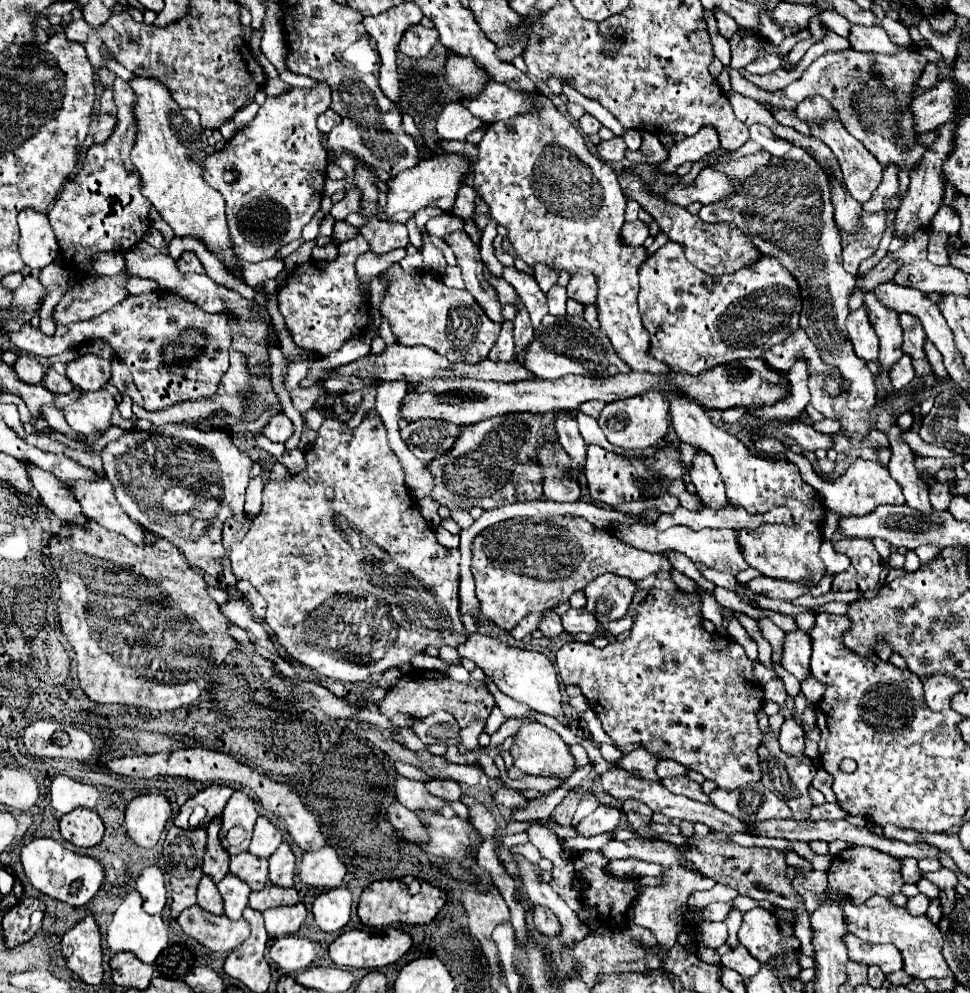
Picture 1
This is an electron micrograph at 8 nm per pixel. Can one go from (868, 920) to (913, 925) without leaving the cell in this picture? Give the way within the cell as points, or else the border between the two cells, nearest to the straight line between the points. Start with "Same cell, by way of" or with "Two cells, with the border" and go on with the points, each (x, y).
Same cell, by way of (890, 919)

